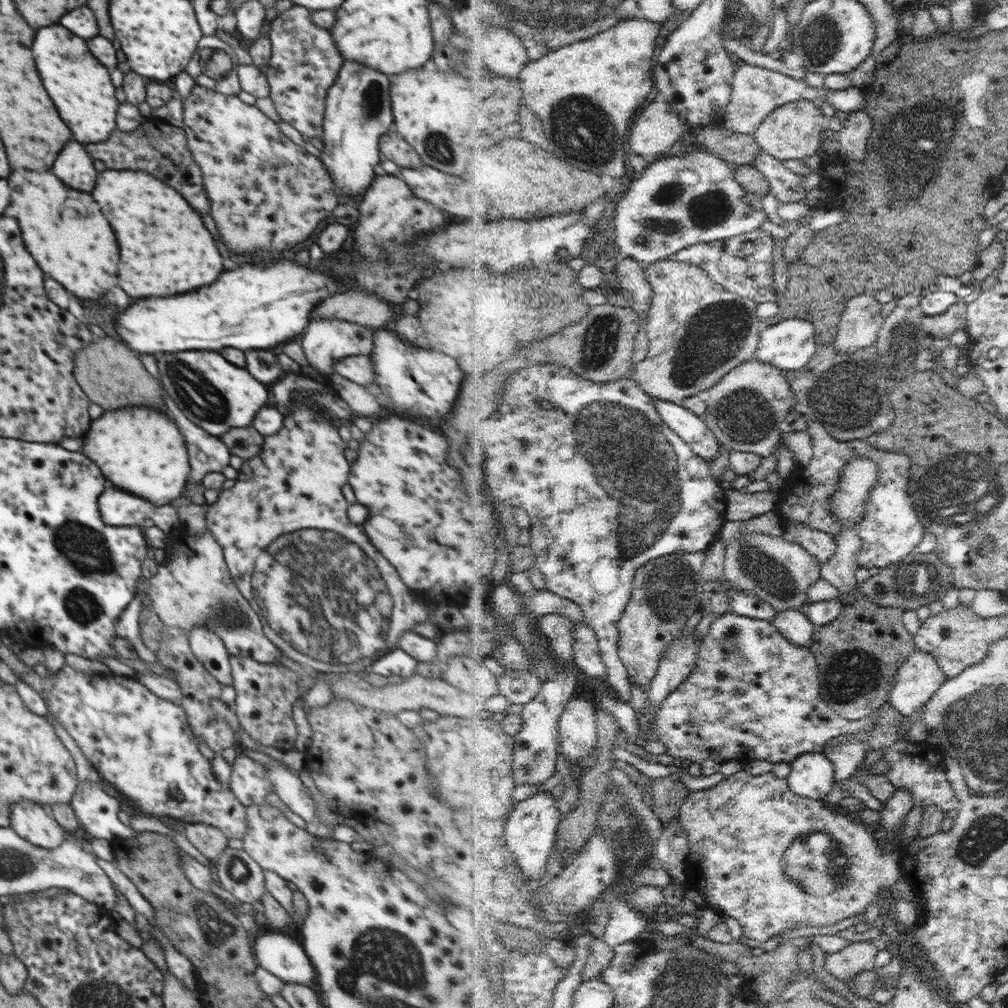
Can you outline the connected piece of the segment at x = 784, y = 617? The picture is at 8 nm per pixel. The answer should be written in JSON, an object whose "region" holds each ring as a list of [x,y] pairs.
{"region":[[[793,608],[778,612],[778,617],[774,619],[773,624],[776,624],[781,632],[796,644],[810,647],[814,642],[816,627],[806,610]]]}

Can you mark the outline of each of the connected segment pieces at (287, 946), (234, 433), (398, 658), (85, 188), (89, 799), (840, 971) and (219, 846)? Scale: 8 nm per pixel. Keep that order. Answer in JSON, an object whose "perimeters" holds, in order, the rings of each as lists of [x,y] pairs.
{"perimeters":[[[[261,931],[253,935],[257,966],[265,968],[284,982],[313,985],[314,965],[304,947],[283,932]]],[[[252,424],[244,428],[231,428],[219,439],[228,447],[230,454],[240,456],[245,461],[254,458],[264,444],[264,436]]],[[[394,648],[386,655],[374,657],[372,660],[366,662],[366,670],[363,674],[375,672],[387,677],[392,674],[408,677],[415,673],[416,667],[417,660],[415,658],[412,658],[412,656],[402,649]]],[[[68,142],[60,156],[54,162],[54,174],[72,188],[82,192],[92,192],[96,184],[96,170],[94,160],[86,154],[82,144]]],[[[79,781],[69,805],[88,840],[93,838],[112,841],[116,837],[130,839],[140,834],[122,824],[118,816],[121,801],[109,796],[96,783]]],[[[871,941],[851,942],[851,945],[843,951],[828,955],[826,969],[832,977],[853,986],[853,982],[861,972],[877,970],[878,954],[880,954],[880,948]]],[[[187,823],[186,838],[209,860],[216,860],[228,847],[228,838],[216,827],[200,823]]]]}

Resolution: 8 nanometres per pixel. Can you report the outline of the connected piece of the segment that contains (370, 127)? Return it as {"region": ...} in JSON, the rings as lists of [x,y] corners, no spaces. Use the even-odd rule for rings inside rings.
{"region":[[[344,60],[340,73],[327,92],[323,116],[324,144],[320,158],[329,171],[338,193],[357,195],[364,192],[377,175],[374,166],[381,164],[379,141],[393,126],[390,102],[390,78]]]}

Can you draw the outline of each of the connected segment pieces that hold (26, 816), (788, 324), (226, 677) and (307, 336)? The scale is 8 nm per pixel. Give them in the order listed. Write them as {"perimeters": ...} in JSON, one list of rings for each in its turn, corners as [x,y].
{"perimeters":[[[[21,800],[11,806],[11,826],[24,840],[39,846],[40,848],[56,848],[62,841],[66,841],[67,832],[63,830],[58,821],[50,814],[47,807],[36,804],[31,800]]],[[[796,314],[778,324],[770,324],[761,335],[758,358],[786,371],[807,368],[820,347],[814,321]]],[[[194,628],[188,634],[191,651],[204,665],[204,668],[218,682],[224,686],[232,685],[232,673],[230,666],[231,654],[228,652],[224,641],[208,628]]],[[[312,318],[302,336],[301,348],[309,365],[322,376],[331,376],[335,372],[335,362],[347,356],[370,355],[374,349],[375,336],[372,331],[359,324],[334,318]]]]}

